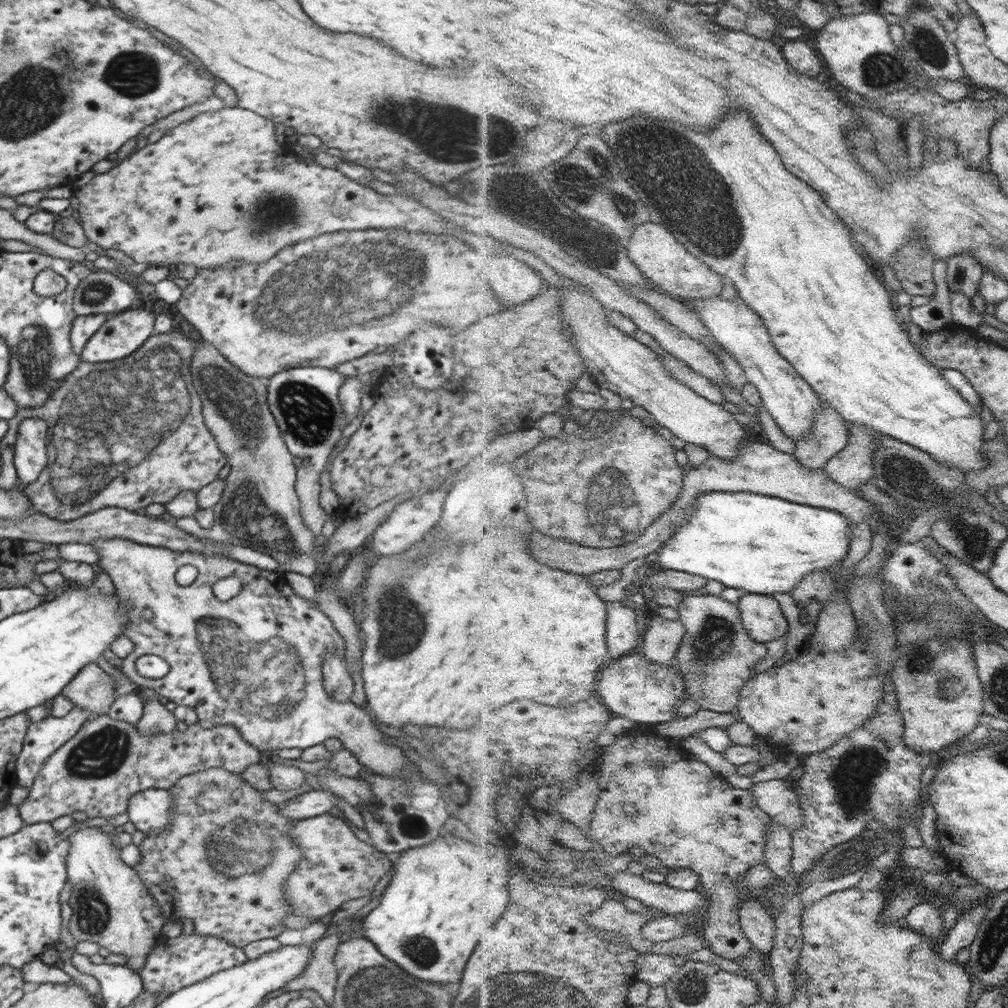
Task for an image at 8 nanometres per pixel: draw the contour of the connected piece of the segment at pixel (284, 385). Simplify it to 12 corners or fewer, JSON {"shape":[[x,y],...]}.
{"shape":[[334,369],[266,381],[267,403],[297,466],[300,517],[329,518],[320,474],[350,418]]}

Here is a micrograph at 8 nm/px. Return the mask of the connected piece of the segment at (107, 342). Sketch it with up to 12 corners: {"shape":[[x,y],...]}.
{"shape":[[126,310],[88,339],[84,362],[120,360],[150,335],[158,311]]}

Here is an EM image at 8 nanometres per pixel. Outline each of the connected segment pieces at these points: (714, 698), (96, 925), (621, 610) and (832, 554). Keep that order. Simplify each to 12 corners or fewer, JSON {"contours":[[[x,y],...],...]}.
{"contours":[[[687,593],[677,660],[702,709],[734,712],[769,646],[722,594]],[[98,827],[69,836],[72,938],[138,973],[159,902]],[[609,606],[609,647],[620,658],[640,640],[636,607]],[[709,492],[664,569],[746,593],[795,592],[844,560],[850,518]]]}

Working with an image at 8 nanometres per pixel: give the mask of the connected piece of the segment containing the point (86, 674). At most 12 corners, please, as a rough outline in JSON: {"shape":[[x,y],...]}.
{"shape":[[88,663],[62,689],[89,720],[108,716],[114,677]]}

